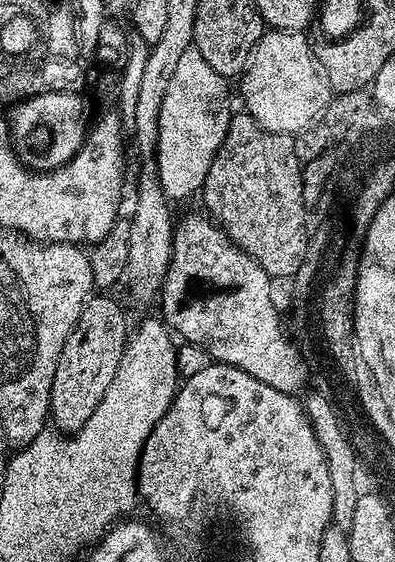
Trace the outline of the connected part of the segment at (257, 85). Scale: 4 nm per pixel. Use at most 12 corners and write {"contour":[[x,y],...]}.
{"contour":[[265,29],[238,79],[275,134],[316,125],[334,99],[307,33]]}

